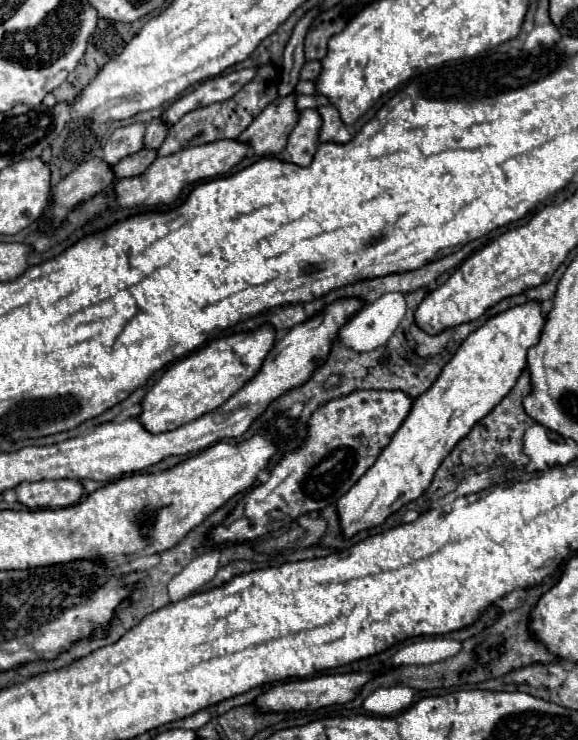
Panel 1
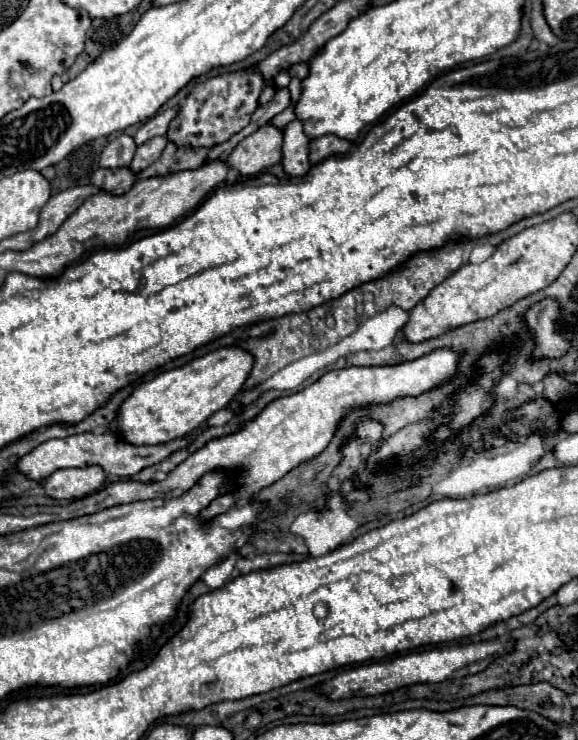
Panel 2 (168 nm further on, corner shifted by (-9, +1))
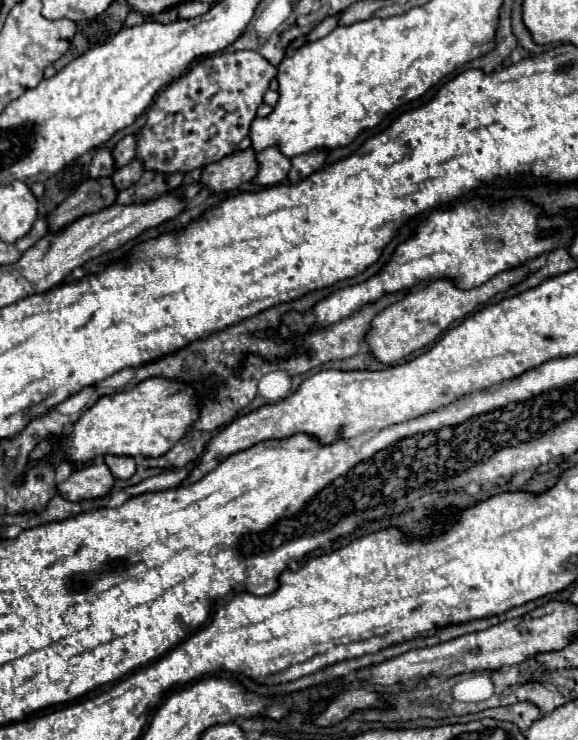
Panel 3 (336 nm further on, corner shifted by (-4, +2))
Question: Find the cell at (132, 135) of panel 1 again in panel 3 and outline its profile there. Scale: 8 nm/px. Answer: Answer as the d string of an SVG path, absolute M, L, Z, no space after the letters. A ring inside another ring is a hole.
M99 149L91 161L89 175L91 177L111 177L115 173L115 159L113 159L113 149Z

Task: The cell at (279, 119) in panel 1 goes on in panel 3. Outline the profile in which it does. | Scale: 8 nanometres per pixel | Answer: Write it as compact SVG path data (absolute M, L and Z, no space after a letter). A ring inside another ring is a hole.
M247 147L243 151L237 149L221 161L207 165L201 173L201 183L207 185L211 191L231 191L237 189L241 183L251 181L257 173L257 153L255 149Z

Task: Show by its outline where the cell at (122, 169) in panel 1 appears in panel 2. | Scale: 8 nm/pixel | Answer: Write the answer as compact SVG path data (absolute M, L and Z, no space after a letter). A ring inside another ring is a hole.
M98 168L92 178L90 178L90 184L108 192L108 194L124 194L132 188L136 180L136 174L132 174L130 168L116 168L116 170L104 170L104 168Z

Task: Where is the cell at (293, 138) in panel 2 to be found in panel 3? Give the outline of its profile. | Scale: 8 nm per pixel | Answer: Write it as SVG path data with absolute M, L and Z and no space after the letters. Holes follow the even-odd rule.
M277 145L263 149L263 153L257 155L257 161L261 165L257 173L257 183L265 187L283 183L287 179L287 173L291 171L291 159L285 157Z

